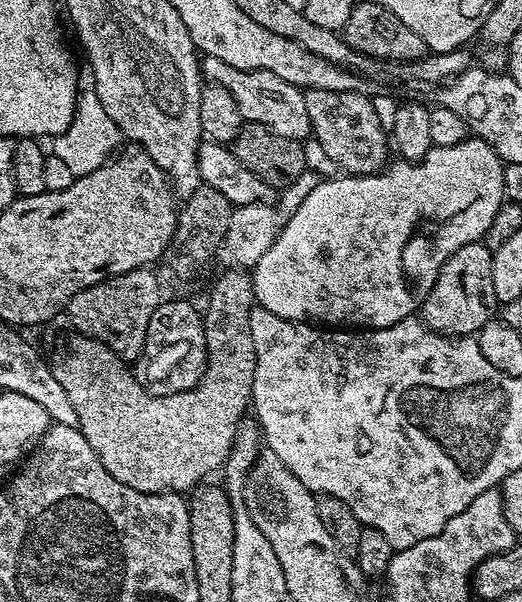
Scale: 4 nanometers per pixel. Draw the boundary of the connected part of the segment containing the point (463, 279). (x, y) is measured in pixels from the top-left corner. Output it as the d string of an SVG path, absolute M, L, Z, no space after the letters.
M473 241L460 247L442 264L438 278L432 283L428 296L422 300L420 320L433 333L441 333L443 337L468 337L476 335L495 316L494 308L499 308L496 299L496 287L492 287L493 252L482 241Z

